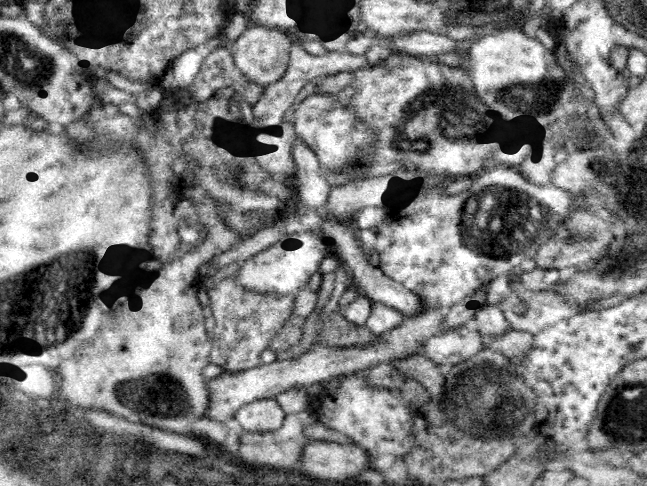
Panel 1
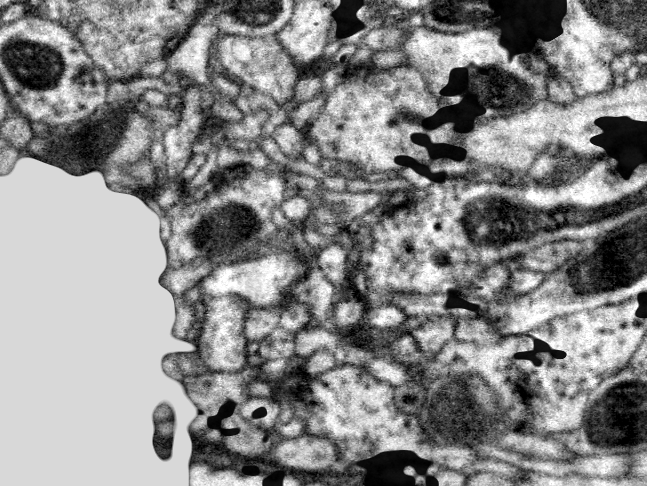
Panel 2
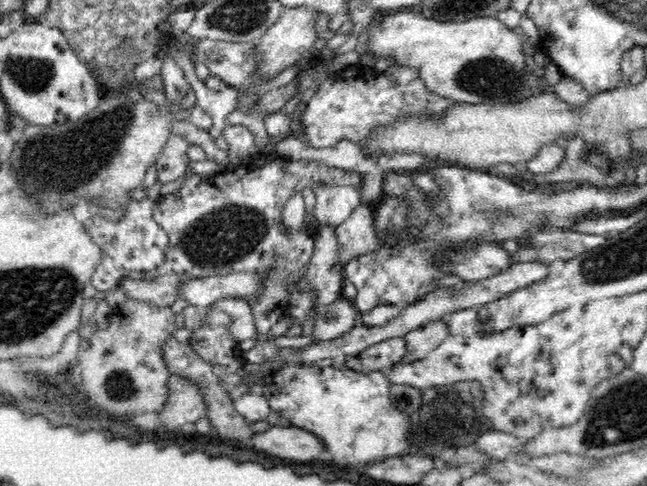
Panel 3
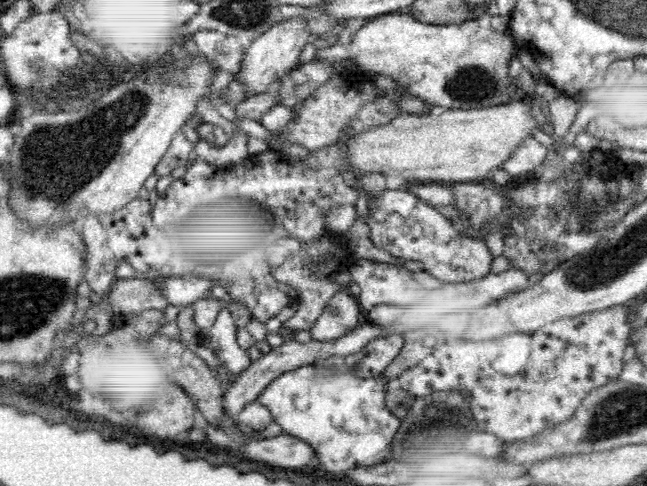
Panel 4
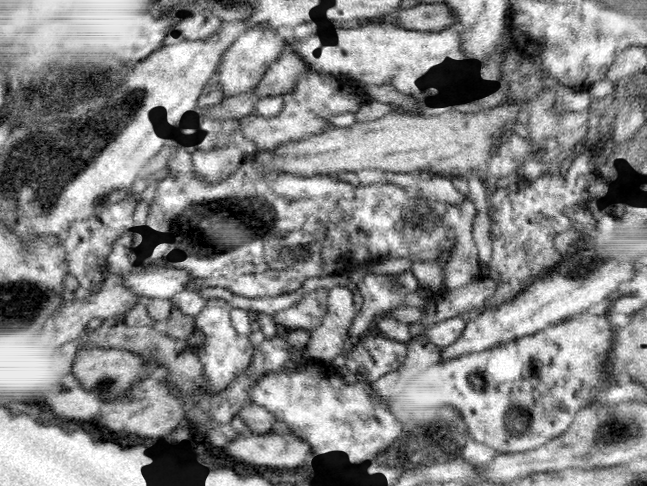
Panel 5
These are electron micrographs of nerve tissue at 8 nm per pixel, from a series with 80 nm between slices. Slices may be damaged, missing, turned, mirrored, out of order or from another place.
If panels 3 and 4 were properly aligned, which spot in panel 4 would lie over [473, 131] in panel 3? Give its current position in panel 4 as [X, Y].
[468, 141]

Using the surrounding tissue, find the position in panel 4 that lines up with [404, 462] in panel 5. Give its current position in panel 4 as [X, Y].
[395, 460]

